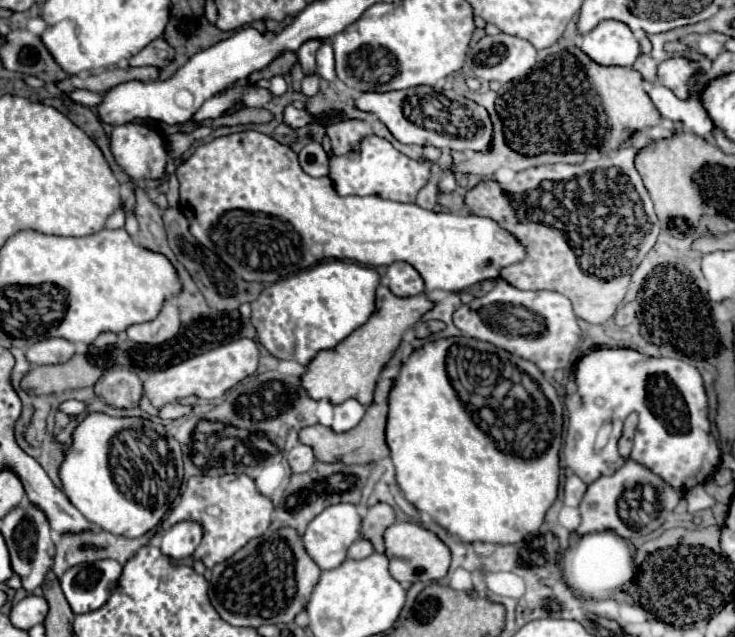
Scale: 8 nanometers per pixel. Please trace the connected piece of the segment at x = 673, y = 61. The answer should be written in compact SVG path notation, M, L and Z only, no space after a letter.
M685 56L667 58L657 66L657 84L667 86L679 100L687 100L691 94L691 78L701 74L701 62L689 60Z

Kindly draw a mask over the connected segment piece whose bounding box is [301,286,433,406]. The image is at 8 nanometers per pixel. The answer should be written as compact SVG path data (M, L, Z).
M379 286L373 316L363 326L355 328L347 338L343 338L335 348L321 350L307 364L307 370L301 376L301 388L313 400L329 400L331 404L341 404L355 396L355 400L359 400L363 406L369 406L373 402L373 390L381 368L393 356L405 330L409 330L431 306L433 304L425 298L425 294L399 298L393 296L387 286Z

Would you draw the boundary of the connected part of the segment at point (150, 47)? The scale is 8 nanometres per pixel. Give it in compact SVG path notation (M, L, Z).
M161 36L157 40L153 40L151 44L147 44L137 56L129 58L129 66L157 66L157 68L165 68L171 64L175 52L169 46L169 42Z

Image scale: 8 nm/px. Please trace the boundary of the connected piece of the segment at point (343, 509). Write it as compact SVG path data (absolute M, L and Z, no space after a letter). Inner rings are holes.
M333 504L309 522L303 536L303 546L321 570L331 570L337 568L347 558L347 548L357 538L359 530L361 530L361 518L357 514L355 504Z

